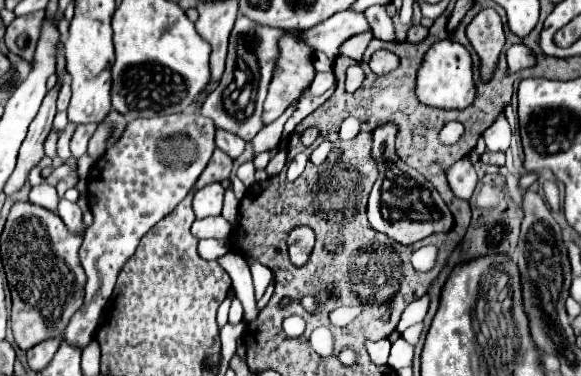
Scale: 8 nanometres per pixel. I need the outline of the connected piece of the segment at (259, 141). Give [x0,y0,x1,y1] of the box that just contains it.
[253,99,299,153]

